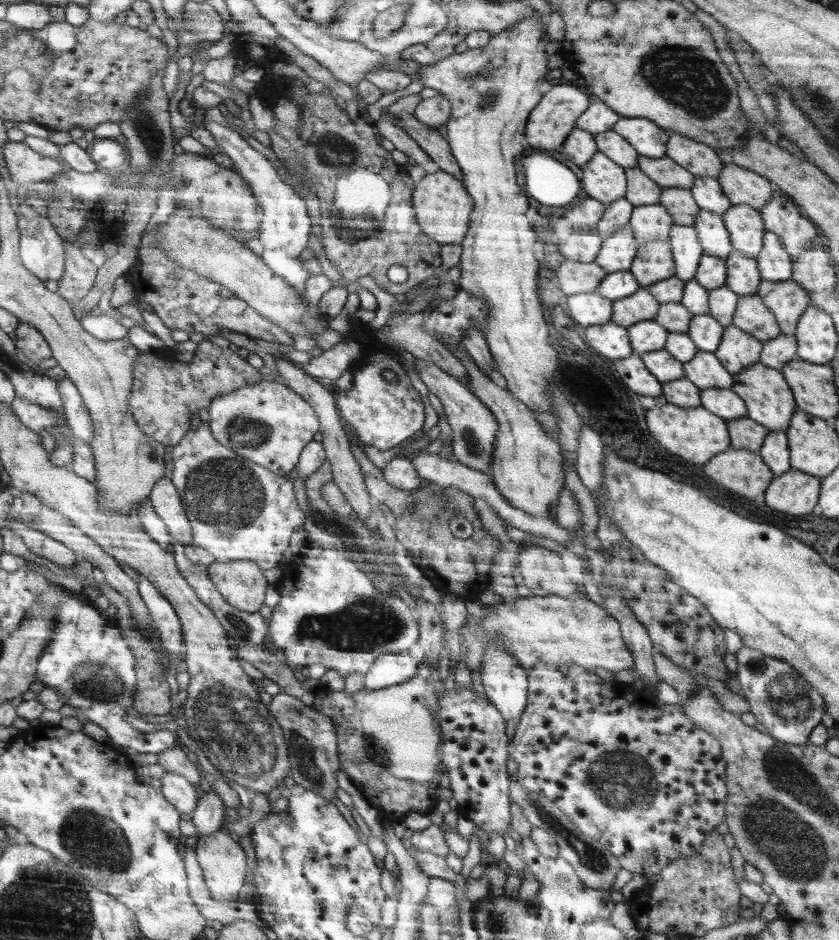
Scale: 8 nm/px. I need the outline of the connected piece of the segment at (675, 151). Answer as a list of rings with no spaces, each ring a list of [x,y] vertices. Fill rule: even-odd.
[[[670,133],[667,154],[695,177],[709,176],[719,181],[725,165],[712,147],[678,133]]]

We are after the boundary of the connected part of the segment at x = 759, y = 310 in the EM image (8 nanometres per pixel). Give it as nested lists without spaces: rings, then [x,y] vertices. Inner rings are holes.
[[[756,293],[739,298],[733,325],[750,333],[750,336],[757,337],[763,343],[782,334],[772,310],[764,304],[762,298]]]

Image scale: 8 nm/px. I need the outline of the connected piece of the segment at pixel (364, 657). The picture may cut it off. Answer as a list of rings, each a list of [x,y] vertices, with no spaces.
[[[312,544],[309,546],[309,551],[306,554],[296,555],[285,563],[283,577],[277,587],[281,598],[278,604],[273,608],[269,623],[267,624],[267,634],[268,638],[270,638],[269,644],[273,644],[276,648],[283,650],[290,662],[289,664],[292,666],[297,664],[312,666],[313,664],[322,663],[326,666],[326,670],[337,670],[344,678],[354,673],[366,674],[376,658],[382,656],[382,654],[408,651],[410,646],[420,638],[419,626],[416,619],[412,616],[412,608],[404,601],[405,595],[401,593],[392,595],[389,594],[389,592],[376,590],[376,587],[370,582],[370,579],[364,572],[358,570],[356,563],[352,562],[352,560],[348,560],[337,548],[322,547]]]

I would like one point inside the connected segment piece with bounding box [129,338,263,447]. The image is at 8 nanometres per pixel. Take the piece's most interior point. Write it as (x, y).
(165, 393)

